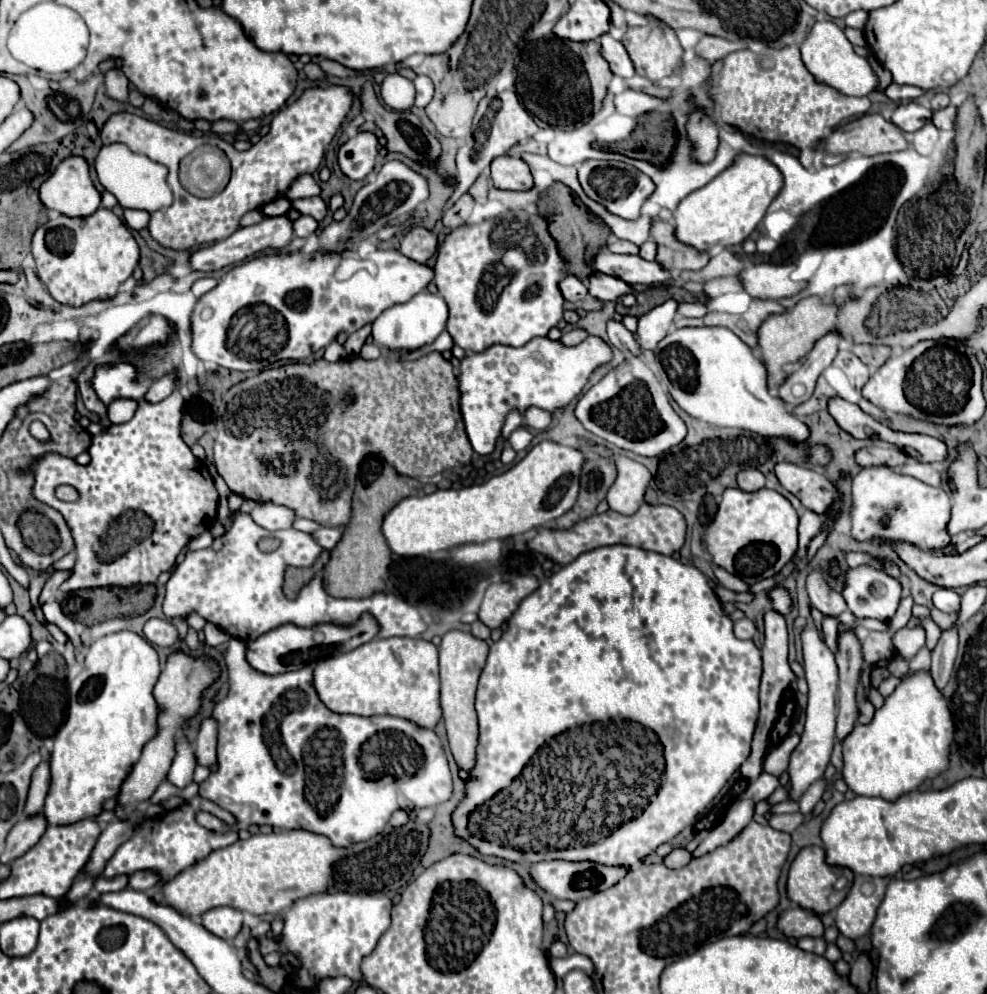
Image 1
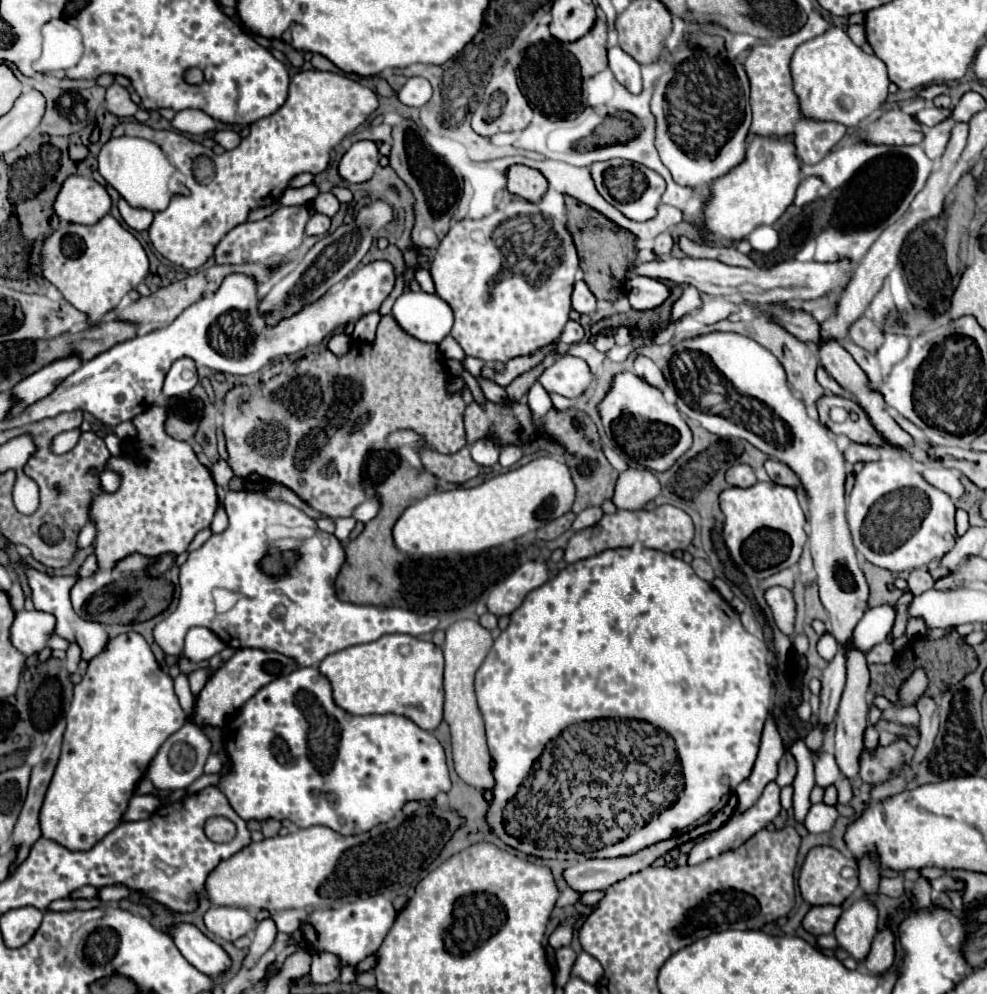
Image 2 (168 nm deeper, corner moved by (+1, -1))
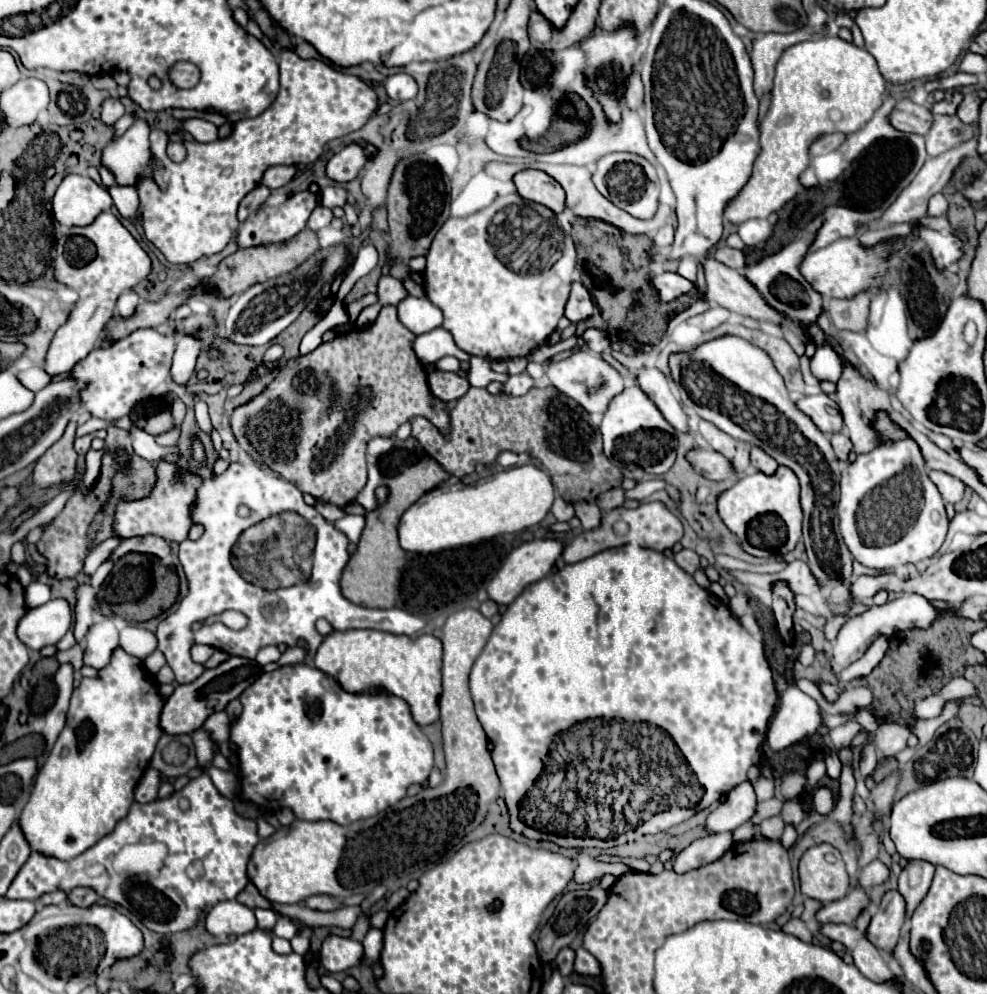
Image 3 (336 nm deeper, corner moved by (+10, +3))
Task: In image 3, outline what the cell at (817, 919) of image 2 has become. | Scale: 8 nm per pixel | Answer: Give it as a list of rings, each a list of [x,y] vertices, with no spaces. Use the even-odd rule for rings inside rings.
[[[856,887],[854,891],[850,891],[846,897],[826,903],[816,911],[816,921],[820,925],[826,923],[852,923],[858,913],[870,903],[870,899],[866,897],[862,887]]]

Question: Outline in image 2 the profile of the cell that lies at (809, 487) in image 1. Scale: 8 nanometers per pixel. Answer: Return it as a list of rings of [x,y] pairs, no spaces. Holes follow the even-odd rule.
[[[767,459],[765,461],[765,471],[767,471],[767,475],[771,477],[773,483],[777,483],[777,485],[789,485],[793,489],[799,489],[797,475],[787,465],[781,465],[781,461]]]

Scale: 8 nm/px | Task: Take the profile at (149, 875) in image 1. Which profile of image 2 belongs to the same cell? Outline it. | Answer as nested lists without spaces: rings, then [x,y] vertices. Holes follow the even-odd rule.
[[[109,885],[109,887],[101,887],[97,891],[97,899],[103,903],[119,903],[127,895],[129,895],[129,889],[125,885]]]

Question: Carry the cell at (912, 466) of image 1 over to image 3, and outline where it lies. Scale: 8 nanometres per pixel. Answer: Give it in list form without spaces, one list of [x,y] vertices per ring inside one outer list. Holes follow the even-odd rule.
[[[930,471],[928,477],[932,479],[932,483],[938,487],[938,491],[942,493],[946,503],[956,503],[962,499],[964,495],[964,483],[944,471]]]

